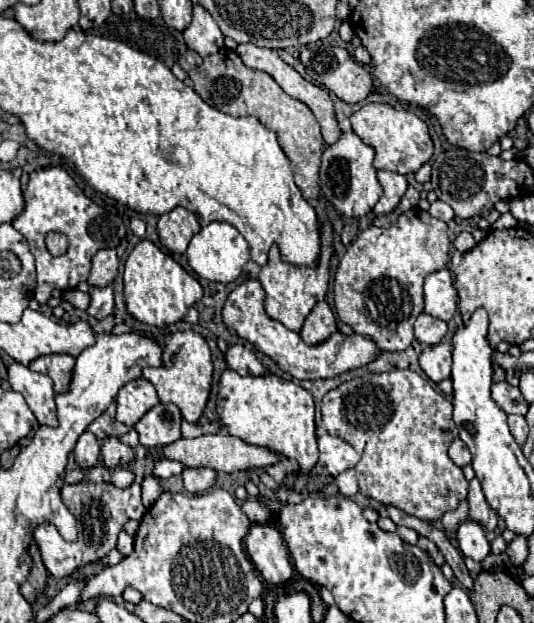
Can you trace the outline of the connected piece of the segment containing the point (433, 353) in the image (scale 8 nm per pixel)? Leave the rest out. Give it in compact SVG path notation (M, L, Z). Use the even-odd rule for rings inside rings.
M447 341L439 345L421 345L419 365L427 373L429 379L441 383L451 377L451 345Z

